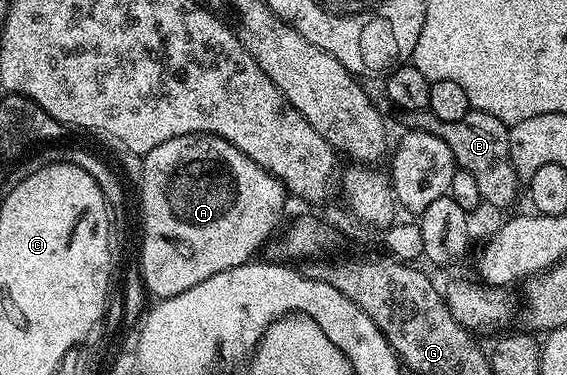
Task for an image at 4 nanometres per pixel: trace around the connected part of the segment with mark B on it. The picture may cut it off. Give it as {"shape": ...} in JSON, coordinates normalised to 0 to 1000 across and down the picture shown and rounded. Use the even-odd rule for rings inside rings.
{"shape":[[[755,288],[716,296],[709,312],[720,347],[741,344],[757,360],[771,360],[771,371],[785,371],[792,403],[799,403],[804,443],[834,467],[861,549],[894,547],[907,531],[912,469],[899,419],[898,336],[884,317],[861,301],[832,296],[806,328],[785,328],[771,317],[771,307],[764,307]]]}

